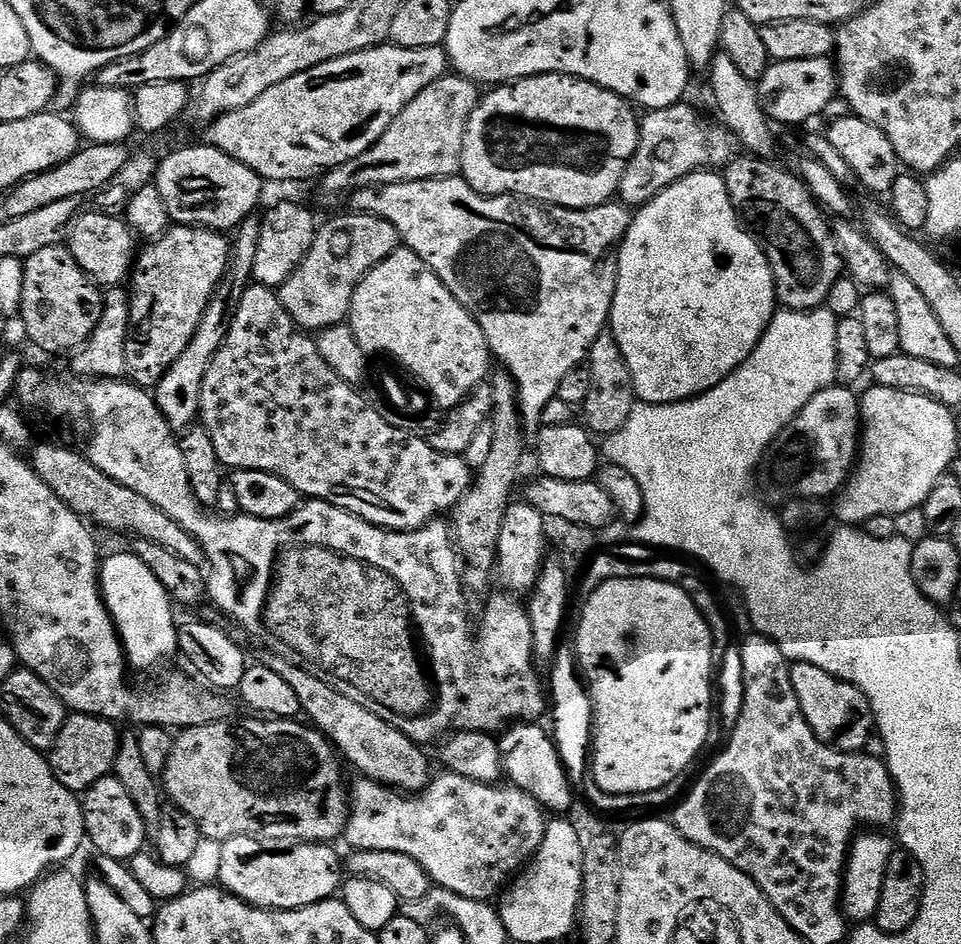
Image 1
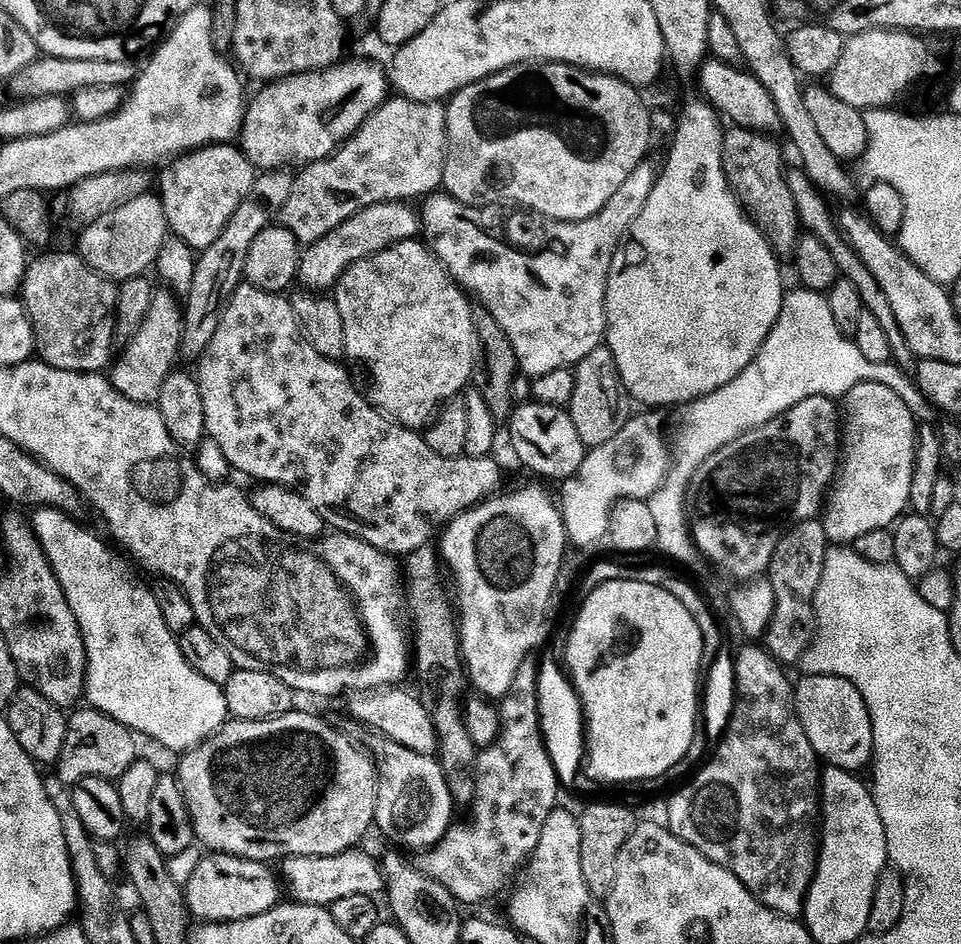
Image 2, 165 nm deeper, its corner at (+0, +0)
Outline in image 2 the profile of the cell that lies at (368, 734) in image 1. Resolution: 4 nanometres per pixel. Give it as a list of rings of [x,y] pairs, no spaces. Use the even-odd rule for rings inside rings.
[[[379,734],[371,738],[373,740],[369,742],[367,751],[372,757],[372,763],[376,765],[376,781],[378,782],[375,827],[381,828],[394,843],[401,844],[401,846],[396,845],[401,849],[427,850],[432,848],[447,834],[454,823],[454,817],[452,817],[454,801],[446,786],[446,778],[439,759],[423,756],[414,750],[406,750],[406,746],[398,746],[398,742],[387,740],[385,736]]]

